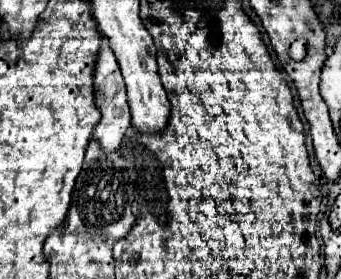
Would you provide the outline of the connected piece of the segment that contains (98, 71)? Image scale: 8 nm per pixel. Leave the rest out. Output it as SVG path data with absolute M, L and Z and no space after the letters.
M102 36L102 46L94 66L94 100L96 100L96 108L102 114L102 120L100 124L96 124L92 138L100 144L100 148L104 148L104 152L114 152L120 148L120 140L126 134L126 128L130 126L130 110L126 104L126 86L120 74L120 66L114 58L112 48L108 48L106 36Z

